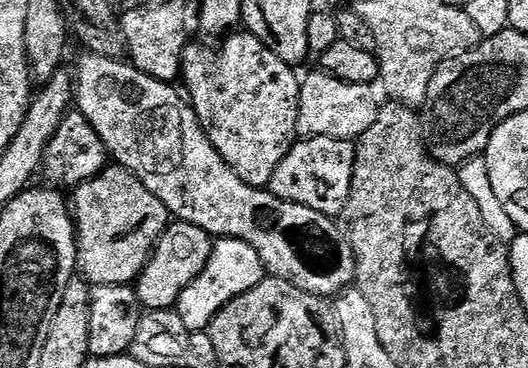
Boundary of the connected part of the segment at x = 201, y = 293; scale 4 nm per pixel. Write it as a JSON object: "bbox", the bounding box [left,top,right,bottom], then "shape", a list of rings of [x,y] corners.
{"bbox":[174,238,266,331],"shape":[[[216,238],[212,244],[210,260],[206,260],[206,268],[202,268],[202,272],[198,272],[198,280],[194,280],[194,284],[190,284],[190,288],[186,288],[182,296],[178,296],[174,309],[178,316],[182,316],[185,330],[207,331],[214,316],[218,316],[218,312],[222,312],[222,308],[226,308],[230,300],[250,292],[250,288],[257,286],[264,277],[266,271],[262,256],[258,256],[258,252],[250,248],[250,244],[237,238]]]}

